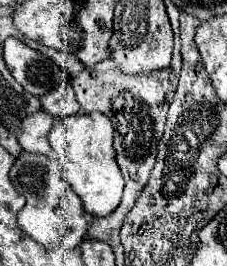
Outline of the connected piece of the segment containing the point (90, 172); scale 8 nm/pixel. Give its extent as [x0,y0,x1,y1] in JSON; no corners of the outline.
[50,111,124,217]

